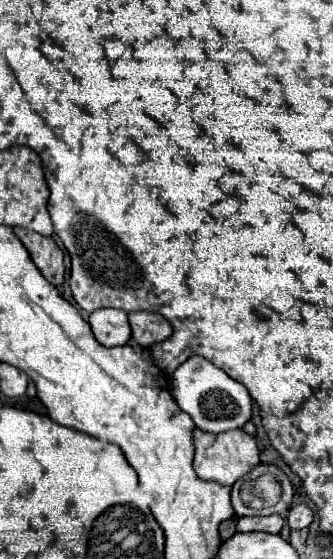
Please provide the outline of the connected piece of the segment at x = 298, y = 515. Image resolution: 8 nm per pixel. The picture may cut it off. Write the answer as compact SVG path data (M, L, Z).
M296 505L290 509L290 515L288 515L290 529L300 531L300 529L306 529L310 523L312 523L312 511L306 505Z

